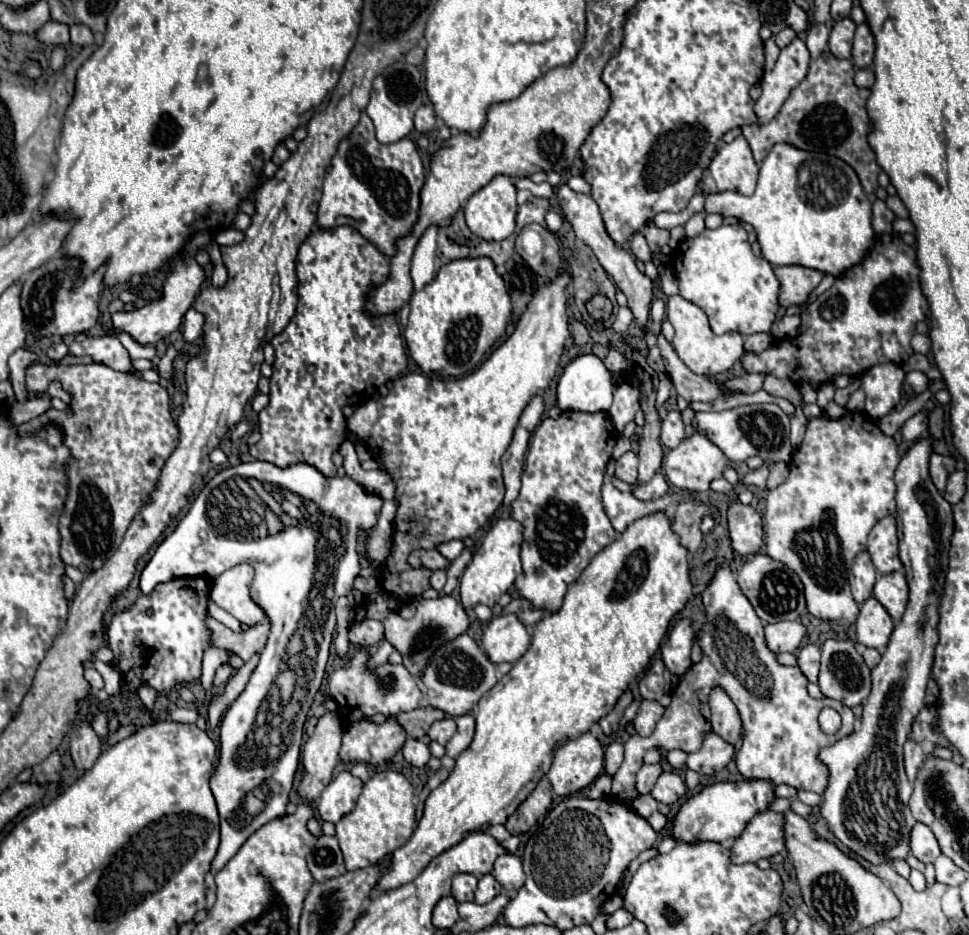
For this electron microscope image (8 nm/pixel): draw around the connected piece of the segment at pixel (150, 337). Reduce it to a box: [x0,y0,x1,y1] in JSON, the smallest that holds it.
[107,259,205,345]

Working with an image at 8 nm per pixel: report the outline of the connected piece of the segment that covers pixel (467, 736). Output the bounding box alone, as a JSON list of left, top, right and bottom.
[445,713,475,757]

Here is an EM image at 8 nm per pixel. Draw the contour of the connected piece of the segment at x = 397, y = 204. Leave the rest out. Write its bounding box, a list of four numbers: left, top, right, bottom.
[317,113,425,257]

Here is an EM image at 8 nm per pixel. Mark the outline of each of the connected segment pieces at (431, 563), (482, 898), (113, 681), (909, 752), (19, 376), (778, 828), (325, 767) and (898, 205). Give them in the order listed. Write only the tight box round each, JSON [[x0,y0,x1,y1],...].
[[409,549,449,571],[475,875,501,903],[84,660,121,703],[903,739,925,781],[9,349,37,401],[731,811,785,863],[297,713,341,801],[885,195,909,219]]

